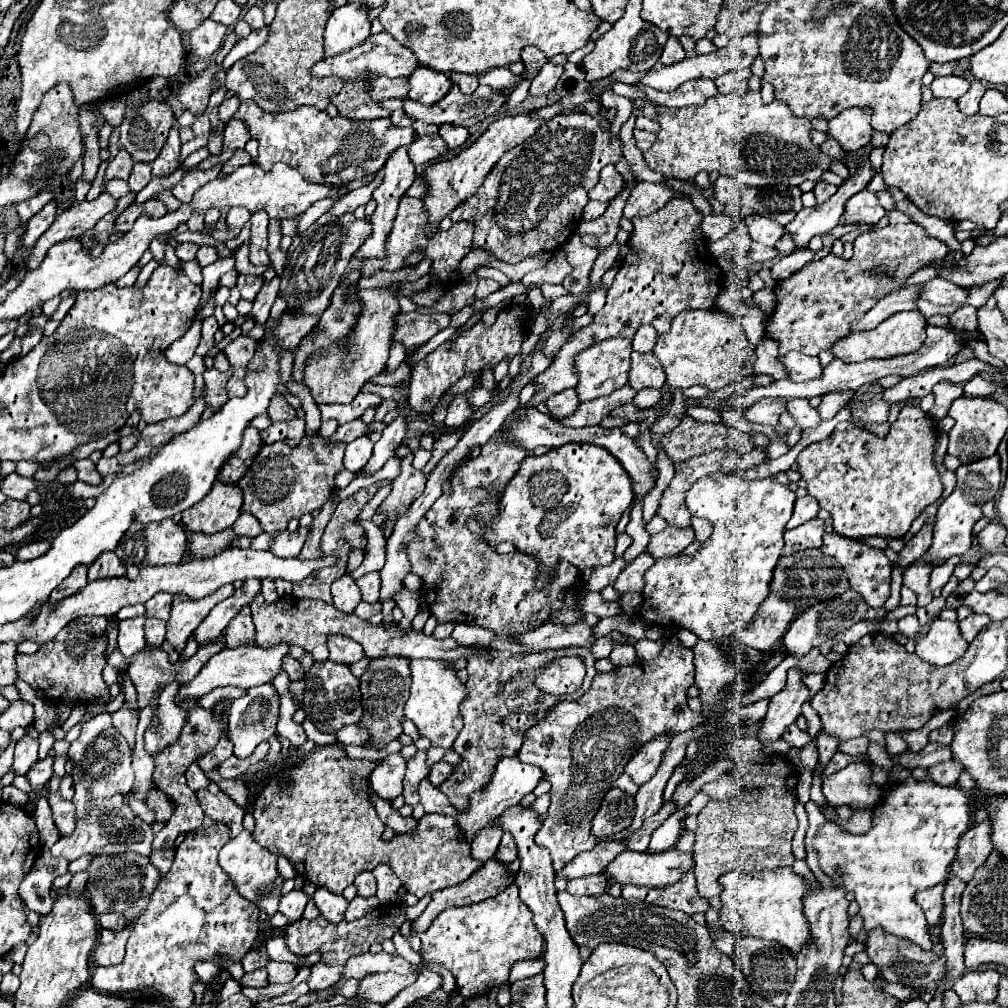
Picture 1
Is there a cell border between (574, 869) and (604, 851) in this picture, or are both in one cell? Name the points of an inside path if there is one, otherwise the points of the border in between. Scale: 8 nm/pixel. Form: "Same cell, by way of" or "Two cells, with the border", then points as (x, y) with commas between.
Same cell, by way of (589, 858)

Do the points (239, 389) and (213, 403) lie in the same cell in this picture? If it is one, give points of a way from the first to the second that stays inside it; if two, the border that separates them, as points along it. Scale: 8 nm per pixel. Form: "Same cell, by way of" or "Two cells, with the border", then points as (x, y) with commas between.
Two cells, with the border (229, 398), (228, 394), (226, 393), (226, 383), (228, 382), (228, 379), (232, 376), (233, 370), (236, 369)

